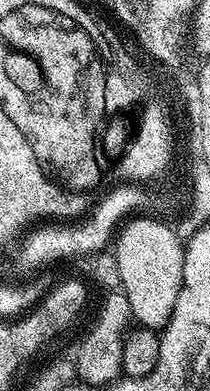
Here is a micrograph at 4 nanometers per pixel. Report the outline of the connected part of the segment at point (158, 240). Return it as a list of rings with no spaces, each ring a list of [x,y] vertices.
[[[136,216],[120,234],[114,253],[118,260],[118,272],[122,293],[130,300],[133,319],[140,326],[149,326],[160,332],[168,325],[182,288],[184,246],[171,225],[159,222],[154,216]]]

